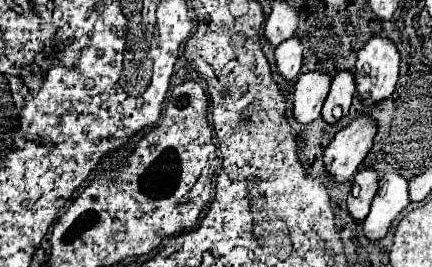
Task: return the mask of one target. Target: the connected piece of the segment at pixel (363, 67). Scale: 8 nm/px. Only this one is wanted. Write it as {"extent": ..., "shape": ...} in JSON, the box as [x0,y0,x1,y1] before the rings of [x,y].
{"extent":[355,37,399,105],"shape":[[[371,37],[355,63],[357,95],[363,105],[389,99],[399,77],[399,53],[389,39]]]}

